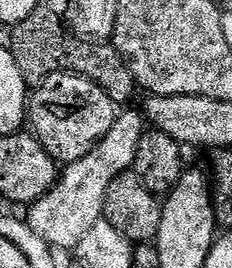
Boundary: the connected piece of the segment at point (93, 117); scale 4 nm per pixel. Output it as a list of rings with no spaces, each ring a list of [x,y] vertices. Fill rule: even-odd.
[[[73,75],[57,76],[31,94],[27,124],[42,147],[57,163],[82,159],[114,127],[118,109],[107,97],[97,92],[97,86],[86,79]]]

